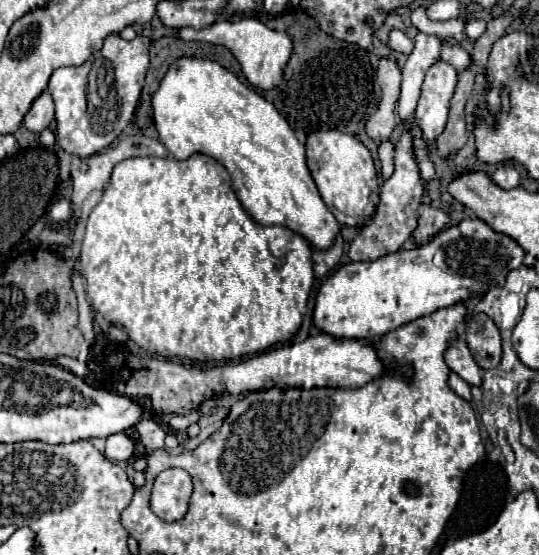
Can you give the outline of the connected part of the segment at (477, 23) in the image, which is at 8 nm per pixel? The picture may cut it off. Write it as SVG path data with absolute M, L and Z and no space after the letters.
M468 18L464 22L464 30L466 30L466 38L468 40L478 40L486 30L486 22L478 20L478 18Z

